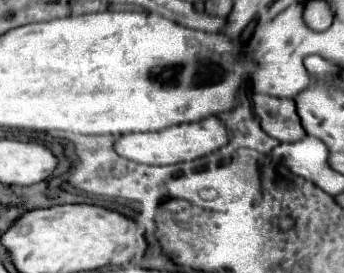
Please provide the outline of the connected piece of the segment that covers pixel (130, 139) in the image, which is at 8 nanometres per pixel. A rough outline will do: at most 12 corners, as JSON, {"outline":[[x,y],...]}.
{"outline":[[212,115],[152,133],[128,133],[114,151],[134,163],[174,165],[228,141]]}

